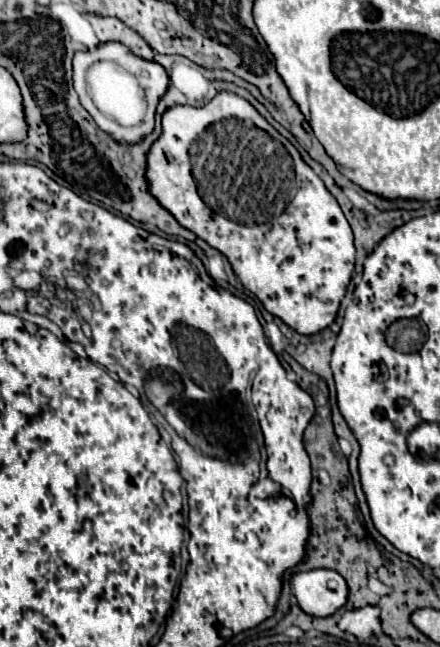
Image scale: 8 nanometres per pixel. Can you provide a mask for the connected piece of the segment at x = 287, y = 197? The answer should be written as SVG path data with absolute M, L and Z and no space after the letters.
M219 92L209 104L203 108L191 108L191 106L173 106L163 114L163 136L153 144L151 152L147 154L149 172L147 180L151 184L151 194L161 202L163 208L167 208L175 220L185 226L187 230L195 232L201 240L205 240L209 246L217 248L221 254L225 254L241 280L241 284L253 292L265 306L265 310L277 318L281 318L289 328L293 328L299 334L317 334L325 328L329 328L337 316L339 304L347 292L347 286L353 276L355 268L355 246L353 246L353 232L349 222L345 220L337 200L331 196L331 192L325 188L321 178L301 160L299 152L293 144L289 144L281 134L277 134L265 118L245 100L231 92Z

